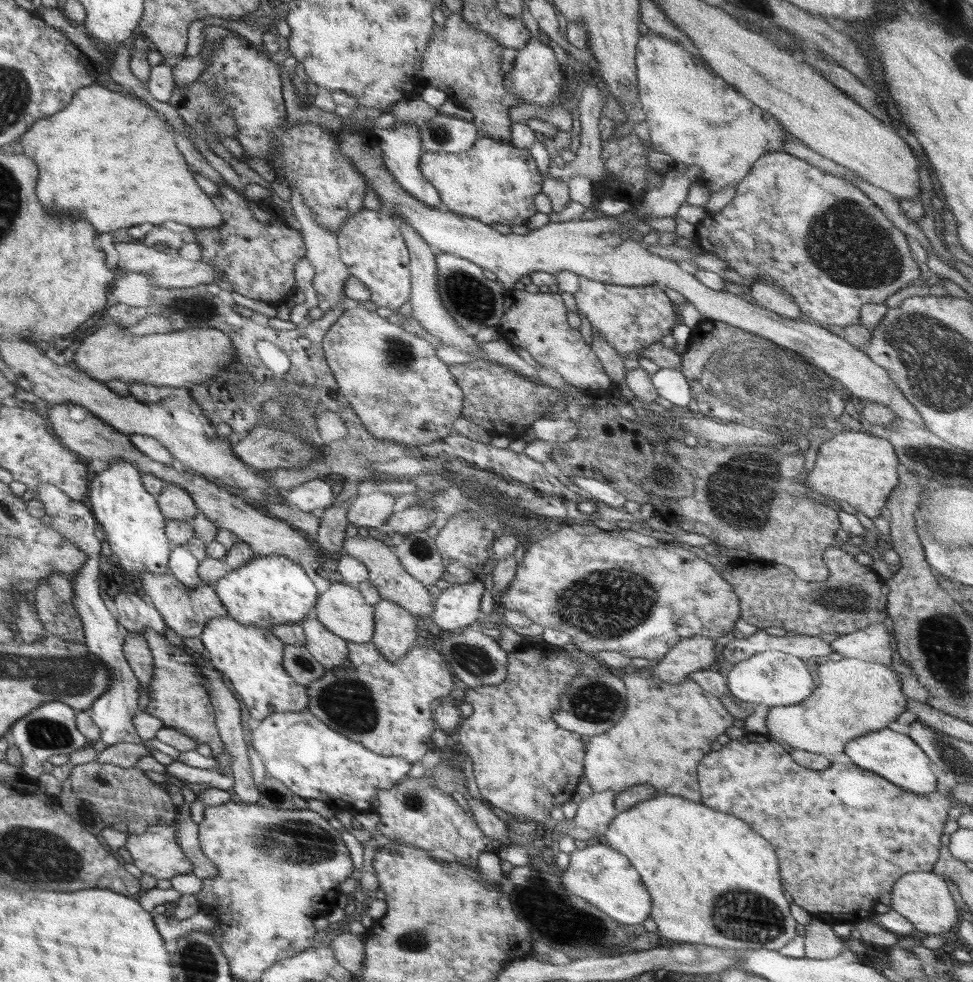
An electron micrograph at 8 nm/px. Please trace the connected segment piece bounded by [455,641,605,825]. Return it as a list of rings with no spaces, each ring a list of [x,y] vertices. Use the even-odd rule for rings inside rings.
[[[524,641],[519,649],[507,654],[507,659],[505,682],[496,686],[478,686],[466,692],[465,702],[474,708],[474,716],[469,715],[462,720],[455,738],[459,749],[466,752],[474,762],[474,778],[480,794],[487,802],[505,813],[512,814],[512,817],[520,823],[532,821],[543,825],[549,822],[552,809],[561,808],[573,798],[578,784],[584,779],[583,758],[586,744],[583,743],[581,736],[554,724],[552,714],[560,708],[560,696],[567,691],[568,683],[575,676],[587,671],[601,672],[605,667],[596,655],[575,647],[572,647],[572,651],[567,651],[566,647],[555,649],[546,641]]]

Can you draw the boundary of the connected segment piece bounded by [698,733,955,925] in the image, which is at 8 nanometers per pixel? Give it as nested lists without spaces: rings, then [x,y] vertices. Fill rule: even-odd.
[[[744,734],[741,740],[731,740],[719,751],[711,750],[698,766],[698,780],[702,803],[720,812],[734,814],[756,835],[772,844],[776,860],[780,860],[778,874],[782,886],[792,894],[791,900],[829,925],[838,924],[838,920],[854,922],[856,914],[860,918],[860,912],[864,912],[864,916],[874,912],[881,896],[891,893],[902,876],[910,872],[931,872],[939,858],[944,825],[949,820],[948,811],[955,804],[949,793],[941,788],[926,794],[904,790],[883,776],[842,758],[834,759],[826,770],[806,768],[766,734]]]

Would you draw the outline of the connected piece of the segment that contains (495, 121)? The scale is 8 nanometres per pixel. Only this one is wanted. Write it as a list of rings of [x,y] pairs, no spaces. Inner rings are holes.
[[[449,11],[448,17],[445,17],[445,20],[446,25],[442,29],[437,27],[437,25],[433,27],[431,39],[425,48],[421,62],[421,71],[424,78],[433,87],[447,92],[448,96],[454,96],[456,98],[456,111],[457,105],[459,105],[458,112],[470,117],[478,130],[486,132],[486,137],[511,144],[510,128],[513,122],[508,117],[508,110],[512,106],[518,106],[517,102],[519,100],[509,90],[505,90],[503,87],[503,78],[507,75],[507,73],[500,69],[503,47],[489,34],[473,26],[469,26],[463,20],[463,16],[458,13],[451,13]]]

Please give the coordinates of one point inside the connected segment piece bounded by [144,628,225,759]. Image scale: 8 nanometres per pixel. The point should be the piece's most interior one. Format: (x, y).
(178, 696)

